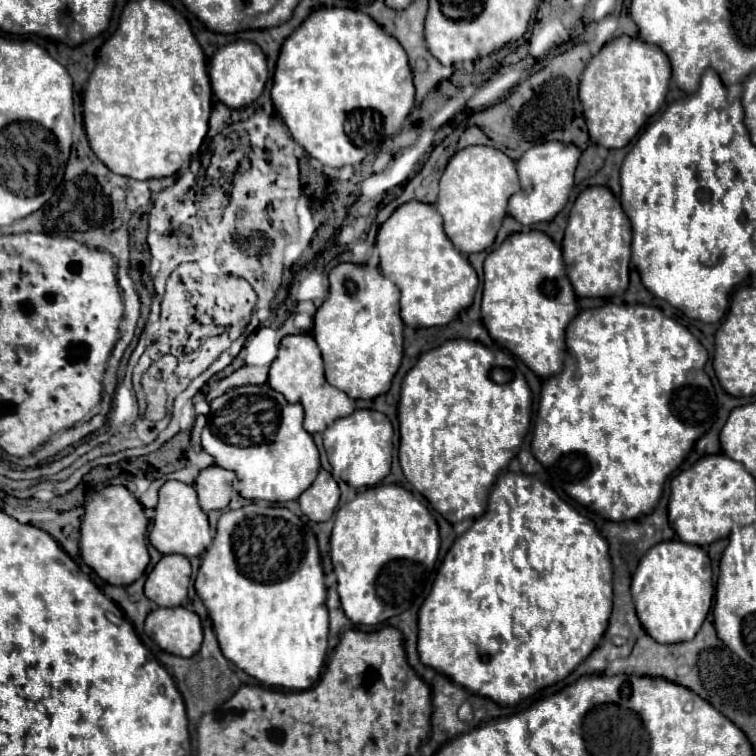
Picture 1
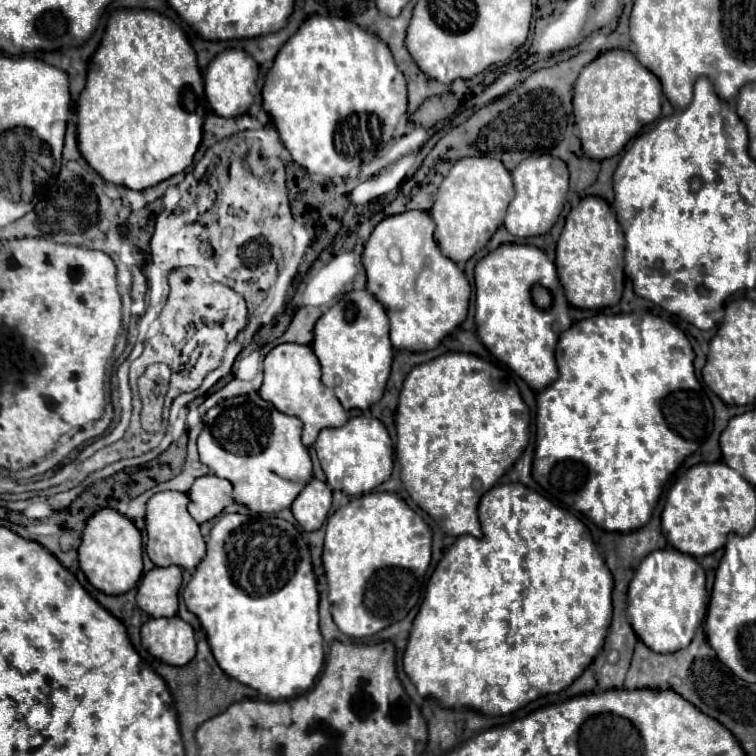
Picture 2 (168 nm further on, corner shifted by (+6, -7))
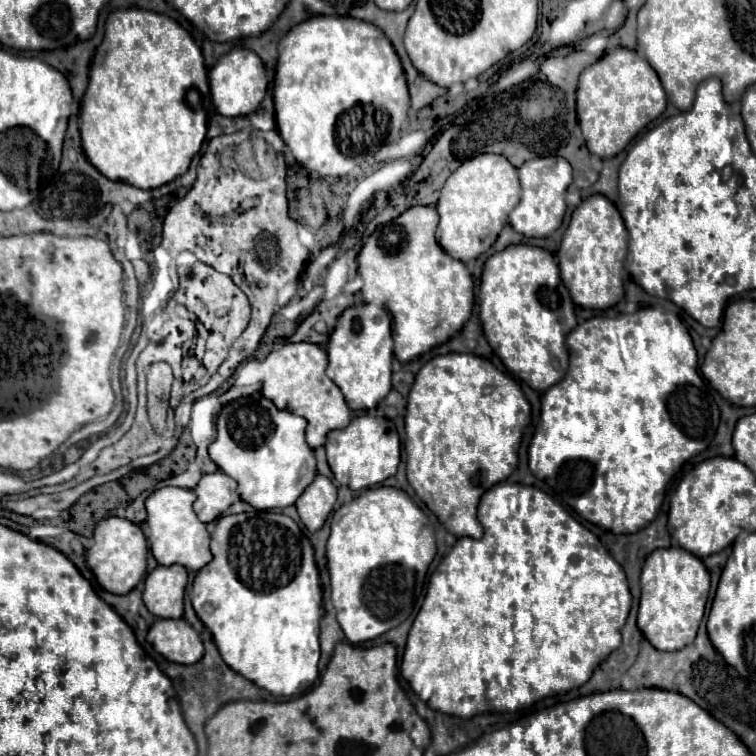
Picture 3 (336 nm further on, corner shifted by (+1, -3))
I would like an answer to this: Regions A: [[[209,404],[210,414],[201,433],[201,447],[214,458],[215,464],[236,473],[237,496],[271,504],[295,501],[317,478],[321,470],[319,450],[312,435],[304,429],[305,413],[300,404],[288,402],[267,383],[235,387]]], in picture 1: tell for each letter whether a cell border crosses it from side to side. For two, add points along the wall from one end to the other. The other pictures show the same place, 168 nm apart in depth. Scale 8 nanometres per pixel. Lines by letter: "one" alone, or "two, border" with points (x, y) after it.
A: one

